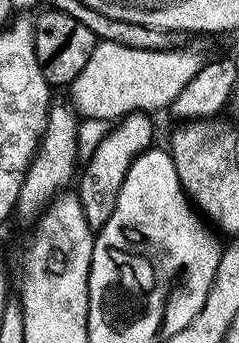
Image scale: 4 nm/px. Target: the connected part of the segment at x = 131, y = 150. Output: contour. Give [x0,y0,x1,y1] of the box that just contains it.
[75,111,155,232]

